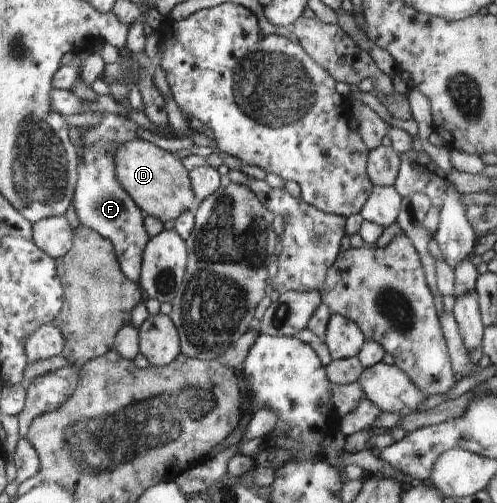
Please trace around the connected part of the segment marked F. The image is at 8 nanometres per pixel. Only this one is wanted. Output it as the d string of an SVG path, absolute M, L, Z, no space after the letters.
M106 136L91 145L84 145L82 155L78 156L77 180L71 204L82 227L94 229L94 232L113 242L120 260L121 271L129 276L131 281L139 283L144 248L150 236L145 228L143 212L117 179L113 159L116 152L115 146L116 143Z

